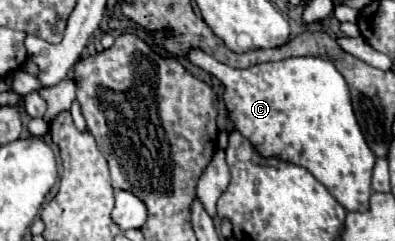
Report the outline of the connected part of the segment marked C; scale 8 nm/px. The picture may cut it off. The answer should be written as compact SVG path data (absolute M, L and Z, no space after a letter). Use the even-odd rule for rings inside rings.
M212 56L196 58L196 66L214 74L226 88L224 102L230 110L232 128L242 132L252 144L258 148L262 156L276 156L280 160L292 162L296 166L306 168L318 182L326 186L326 190L346 208L346 210L366 210L368 200L372 196L372 168L376 162L376 156L372 156L372 150L368 148L360 126L356 122L356 116L352 112L350 104L350 90L344 80L344 76L334 68L332 62L322 62L320 58L286 58L280 62L266 62L266 64L254 64L244 70L230 68L226 64L220 64Z

